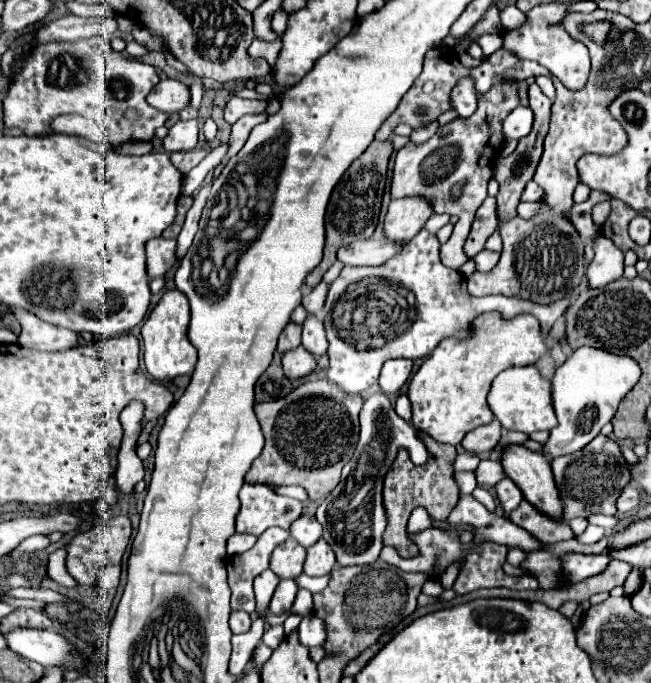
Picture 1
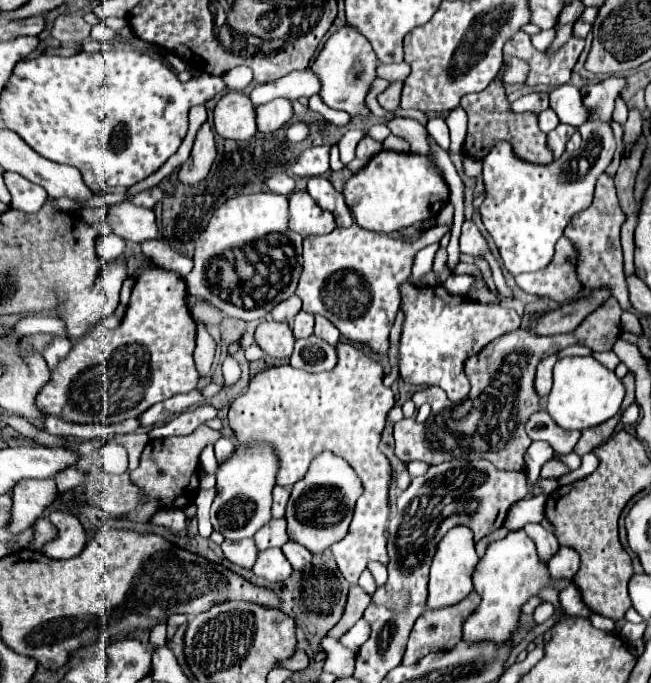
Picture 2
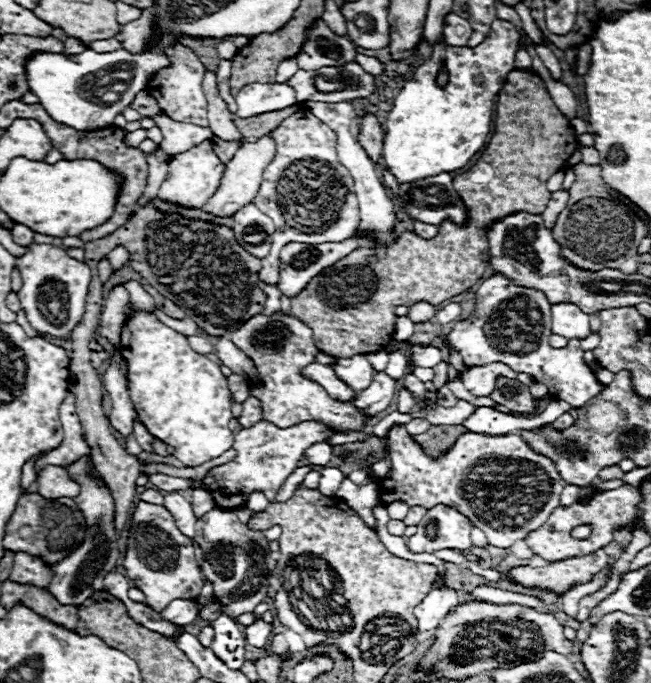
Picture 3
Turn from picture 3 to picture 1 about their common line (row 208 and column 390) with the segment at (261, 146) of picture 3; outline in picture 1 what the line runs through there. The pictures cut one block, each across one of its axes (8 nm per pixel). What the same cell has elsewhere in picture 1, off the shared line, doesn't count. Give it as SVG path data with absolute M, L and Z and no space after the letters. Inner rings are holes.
M396 198L384 220L384 234L392 240L412 240L432 214L432 204L426 198Z

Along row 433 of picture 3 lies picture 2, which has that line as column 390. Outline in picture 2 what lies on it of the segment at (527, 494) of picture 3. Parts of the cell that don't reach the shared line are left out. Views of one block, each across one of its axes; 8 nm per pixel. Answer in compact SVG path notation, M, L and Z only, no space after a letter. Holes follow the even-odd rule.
M340 340L336 348L338 364L330 372L310 374L296 370L290 364L278 364L258 372L250 382L248 392L230 406L230 428L240 446L266 442L274 448L276 458L280 460L276 476L278 484L292 486L306 474L308 462L324 450L336 452L356 470L364 494L356 502L346 538L330 548L340 574L350 584L356 584L368 562L388 564L384 530L388 526L388 484L392 468L378 450L378 442L386 414L394 406L394 392L382 384L384 370L376 360L346 340Z

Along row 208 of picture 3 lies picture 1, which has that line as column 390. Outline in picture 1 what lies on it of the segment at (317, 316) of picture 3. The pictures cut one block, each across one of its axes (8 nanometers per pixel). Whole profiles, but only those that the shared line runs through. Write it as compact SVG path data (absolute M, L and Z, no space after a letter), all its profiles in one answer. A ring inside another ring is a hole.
M418 432L418 436L426 446L434 446L430 450L432 458L426 464L416 466L410 460L408 452L404 448L400 448L398 456L384 480L384 506L386 506L386 514L388 514L388 530L384 532L384 544L396 546L396 550L400 550L400 556L416 556L416 546L412 546L410 538L406 536L406 526L408 526L408 518L410 518L412 510L416 506L422 506L428 510L428 514L434 520L446 520L450 516L450 512L454 510L458 496L460 496L456 480L454 480L454 468L452 468L452 462L456 460L456 454L458 454L456 448L434 442L428 434L422 434L422 432Z

